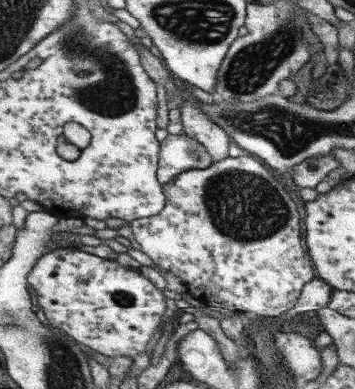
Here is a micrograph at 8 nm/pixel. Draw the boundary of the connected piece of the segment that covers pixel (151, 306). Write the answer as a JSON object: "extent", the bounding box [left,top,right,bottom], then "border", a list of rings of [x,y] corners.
{"extent":[29,249,166,358],"border":[[[55,249],[42,256],[30,272],[29,283],[38,295],[39,310],[44,312],[51,326],[104,356],[134,358],[140,352],[146,352],[144,348],[148,340],[152,340],[152,332],[158,332],[158,326],[166,314],[166,298],[148,278],[136,270],[124,268],[116,260],[105,260],[76,249]]]}

